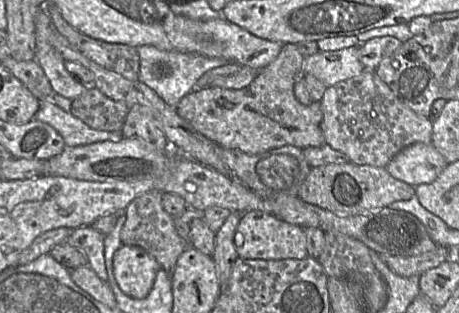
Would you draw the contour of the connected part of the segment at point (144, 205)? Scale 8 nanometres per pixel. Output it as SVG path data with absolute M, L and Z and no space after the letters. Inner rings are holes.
M151 191L136 197L124 210L125 224L121 230L122 245L137 246L150 254L160 268L172 276L176 262L189 246L178 234L173 217L162 206L162 193Z

